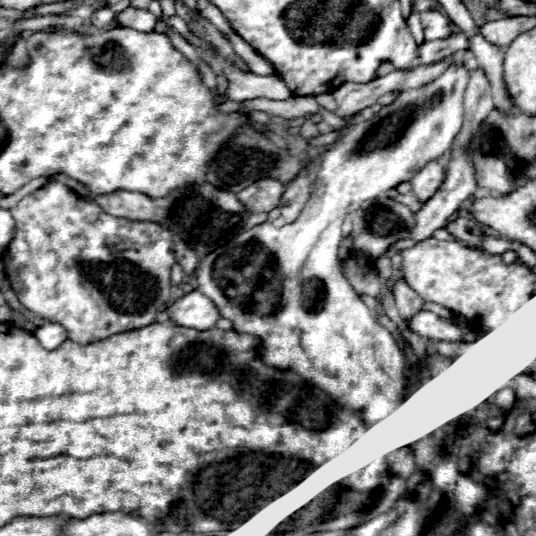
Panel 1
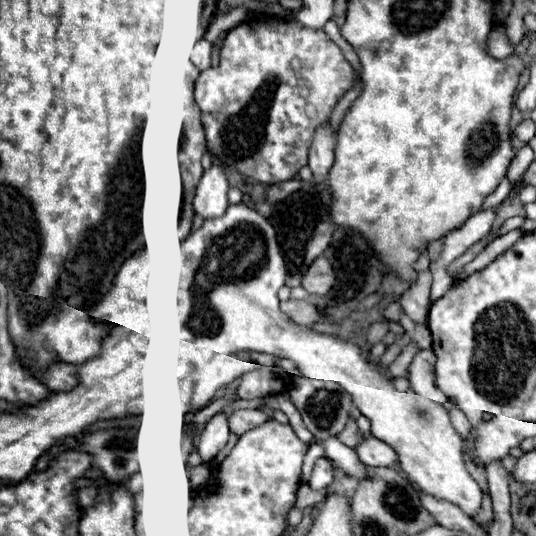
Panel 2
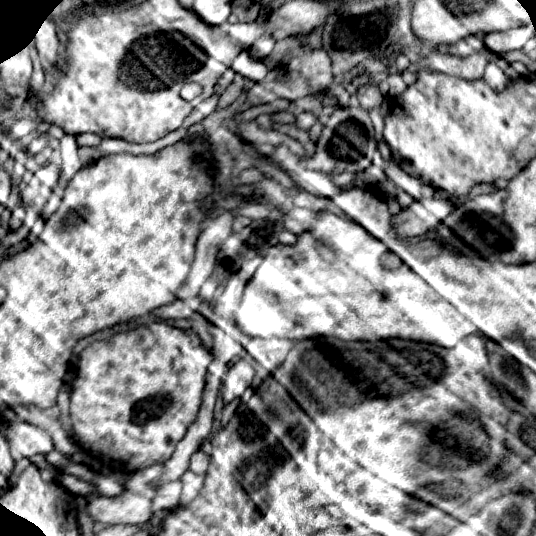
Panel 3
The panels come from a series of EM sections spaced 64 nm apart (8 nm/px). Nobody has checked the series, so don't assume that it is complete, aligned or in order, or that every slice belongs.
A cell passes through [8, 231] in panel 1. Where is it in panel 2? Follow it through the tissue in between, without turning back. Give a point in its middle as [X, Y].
[317, 2]

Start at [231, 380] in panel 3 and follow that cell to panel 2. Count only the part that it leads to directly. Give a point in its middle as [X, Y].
[211, 201]

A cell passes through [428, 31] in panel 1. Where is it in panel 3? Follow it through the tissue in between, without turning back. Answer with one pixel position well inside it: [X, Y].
[215, 7]

